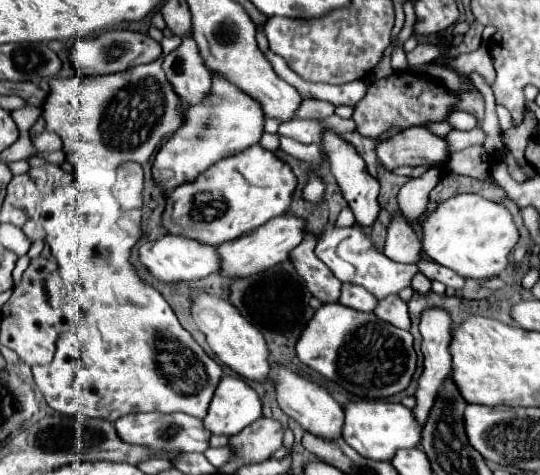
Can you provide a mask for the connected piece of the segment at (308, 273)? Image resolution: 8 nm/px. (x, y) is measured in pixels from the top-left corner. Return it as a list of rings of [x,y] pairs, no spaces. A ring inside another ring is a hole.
[[[305,233],[303,241],[291,251],[289,259],[295,265],[297,273],[307,281],[307,289],[313,297],[317,297],[321,303],[333,303],[339,301],[341,295],[341,281],[329,271],[329,267],[317,259],[313,253],[317,245],[317,237],[313,233]]]

